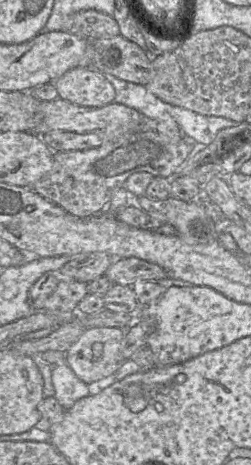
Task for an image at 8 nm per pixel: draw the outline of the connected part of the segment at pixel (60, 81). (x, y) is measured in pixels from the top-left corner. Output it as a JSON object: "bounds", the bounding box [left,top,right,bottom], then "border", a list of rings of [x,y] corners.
{"bounds":[54,67,115,107],"border":[[[76,67],[54,81],[58,96],[85,107],[103,107],[114,102],[115,89],[107,77],[91,68]]]}

